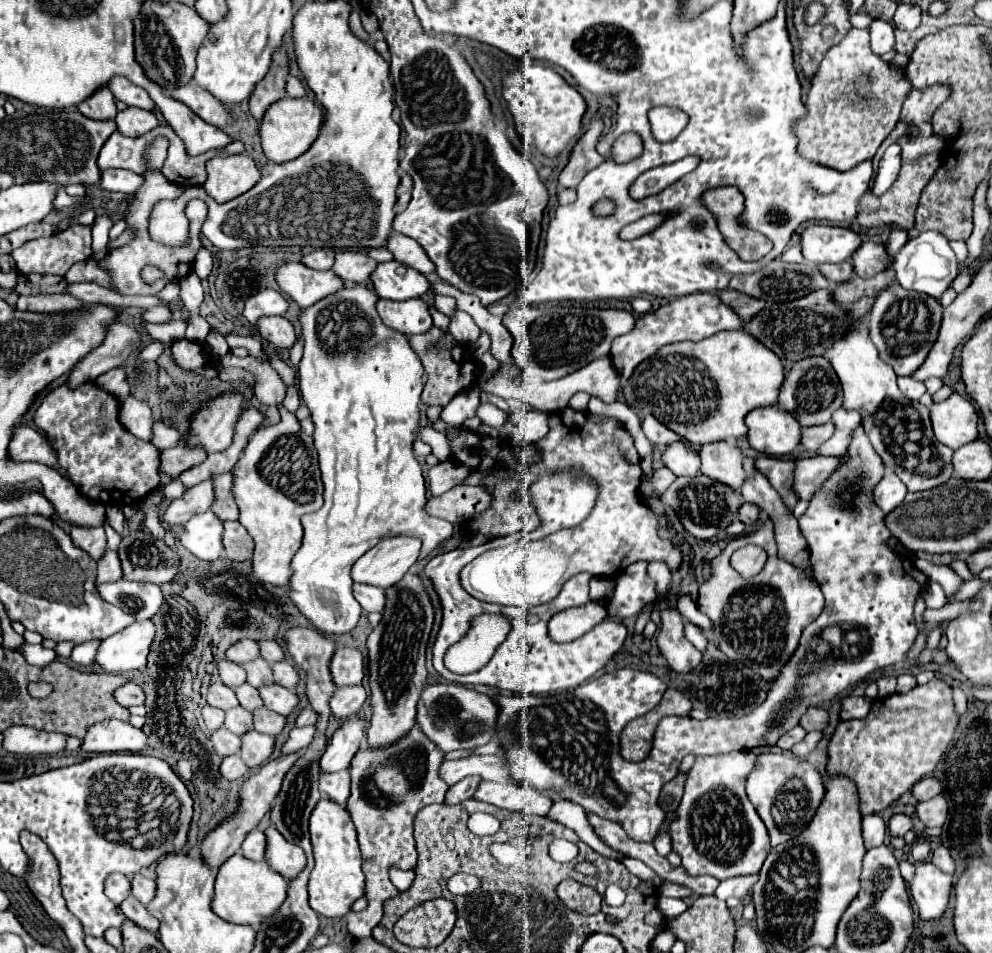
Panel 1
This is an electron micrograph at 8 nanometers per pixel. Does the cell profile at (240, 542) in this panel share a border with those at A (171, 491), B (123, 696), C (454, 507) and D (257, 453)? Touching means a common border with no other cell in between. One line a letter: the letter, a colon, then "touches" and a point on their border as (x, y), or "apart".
A: apart
B: apart
C: apart
D: touches (250, 536)

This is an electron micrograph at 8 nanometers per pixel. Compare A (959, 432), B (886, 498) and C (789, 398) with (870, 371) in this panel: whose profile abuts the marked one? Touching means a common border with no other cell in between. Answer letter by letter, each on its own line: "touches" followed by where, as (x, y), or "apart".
A: touches (934, 435)
B: touches (899, 478)
C: touches (836, 376)

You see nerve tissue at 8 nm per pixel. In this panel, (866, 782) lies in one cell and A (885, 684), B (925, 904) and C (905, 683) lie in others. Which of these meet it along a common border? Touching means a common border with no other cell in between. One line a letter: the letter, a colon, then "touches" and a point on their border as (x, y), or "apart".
A: touches (886, 696)
B: apart
C: touches (907, 692)

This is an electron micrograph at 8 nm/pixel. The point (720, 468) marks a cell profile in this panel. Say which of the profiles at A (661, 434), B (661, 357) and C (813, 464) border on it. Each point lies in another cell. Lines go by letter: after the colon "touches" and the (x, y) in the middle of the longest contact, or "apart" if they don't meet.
A: apart
B: touches (716, 441)
C: apart

